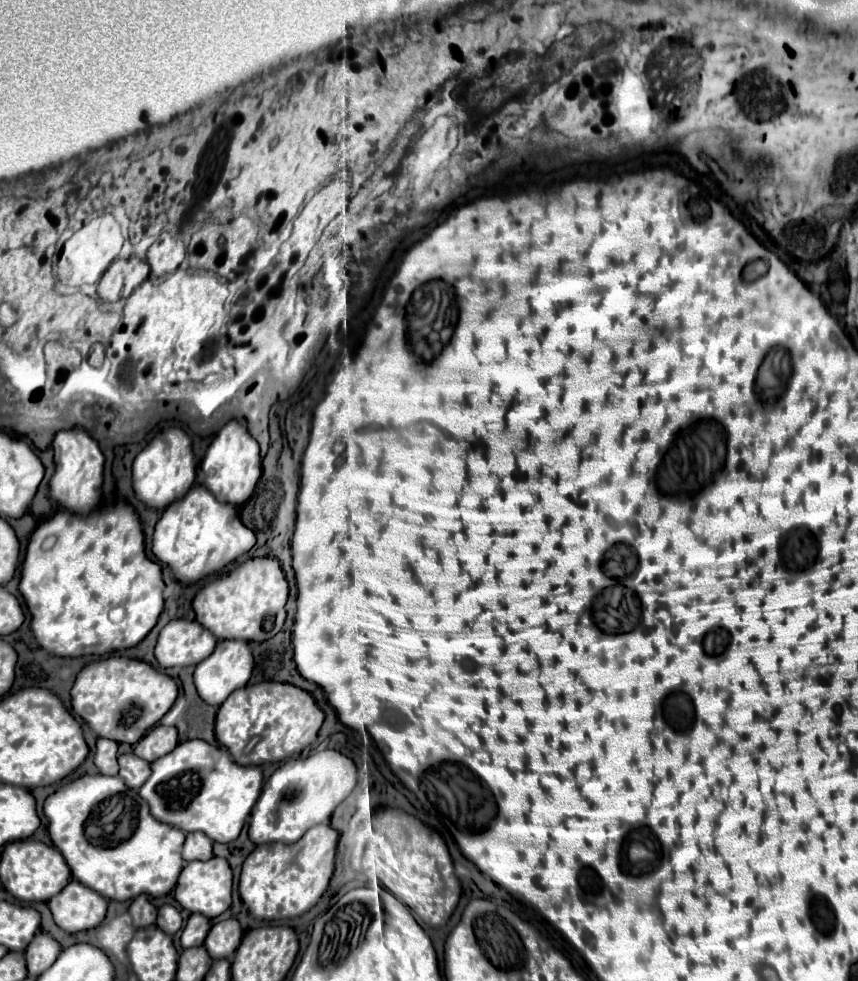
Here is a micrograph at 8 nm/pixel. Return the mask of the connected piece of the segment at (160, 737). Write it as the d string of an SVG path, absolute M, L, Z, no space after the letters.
M156 724L146 736L142 736L136 744L134 744L134 754L154 762L156 758L162 758L164 754L172 752L178 744L178 732L174 726L162 726Z

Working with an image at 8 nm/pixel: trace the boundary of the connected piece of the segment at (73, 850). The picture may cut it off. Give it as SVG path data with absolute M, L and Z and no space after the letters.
M86 774L76 780L64 782L54 794L46 798L44 814L48 816L50 838L68 862L72 878L84 882L88 888L96 890L104 898L132 900L138 894L164 896L176 886L178 874L184 868L180 848L184 844L186 832L152 818L152 814L148 812L148 804L140 798L138 790L126 788L120 776Z

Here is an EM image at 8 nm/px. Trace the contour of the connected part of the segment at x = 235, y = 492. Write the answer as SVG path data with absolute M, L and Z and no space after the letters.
M230 420L224 424L216 436L212 438L210 446L204 452L204 458L200 462L200 470L204 472L204 484L210 488L210 492L220 500L228 504L244 504L260 478L260 452L258 442L248 434L248 430L238 422Z

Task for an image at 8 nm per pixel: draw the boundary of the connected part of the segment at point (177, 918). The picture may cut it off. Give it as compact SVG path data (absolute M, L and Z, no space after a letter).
M164 904L158 908L156 926L160 926L160 930L164 930L166 934L176 934L182 928L182 916L174 906Z

